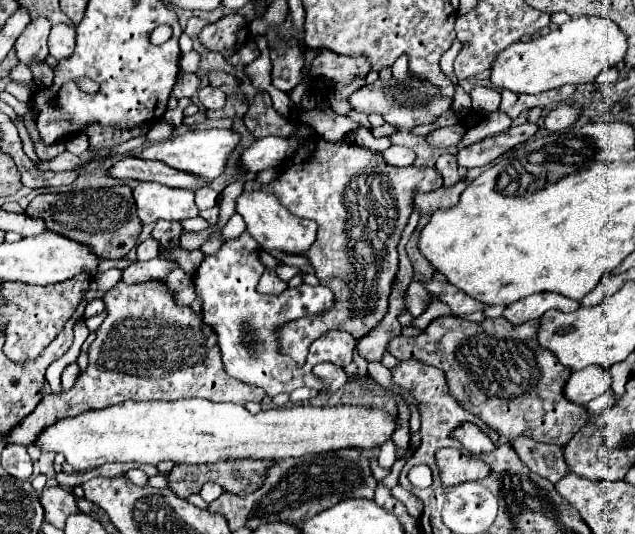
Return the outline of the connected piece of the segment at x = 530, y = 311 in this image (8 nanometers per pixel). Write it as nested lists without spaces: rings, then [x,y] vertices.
[[[541,292],[537,296],[527,296],[527,298],[521,298],[513,304],[509,304],[503,312],[503,316],[519,326],[523,322],[529,322],[529,320],[537,320],[541,318],[547,310],[559,310],[559,312],[573,312],[579,308],[579,302],[575,300],[565,300],[565,296],[557,296],[555,292]]]

